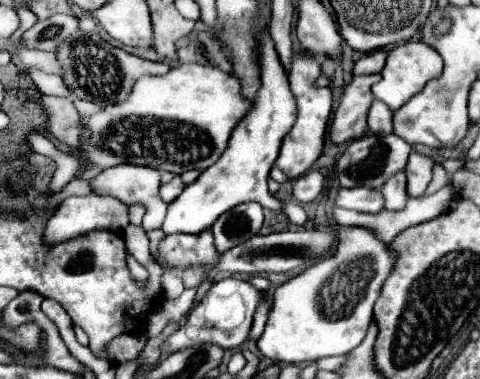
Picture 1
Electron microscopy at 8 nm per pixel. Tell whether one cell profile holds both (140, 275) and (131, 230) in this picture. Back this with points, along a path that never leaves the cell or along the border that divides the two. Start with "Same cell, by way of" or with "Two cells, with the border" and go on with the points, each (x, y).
Two cells, with the border (128, 253), (130, 253), (136, 259), (136, 261), (140, 263), (143, 267), (145, 267), (146, 270), (149, 272), (149, 277), (147, 281)

